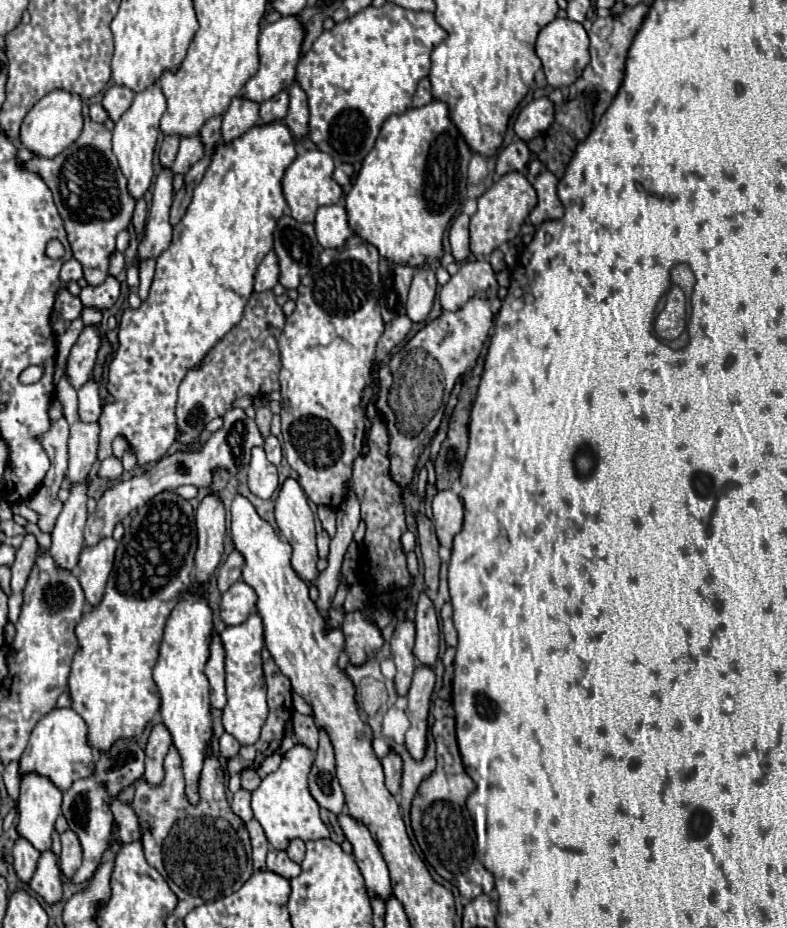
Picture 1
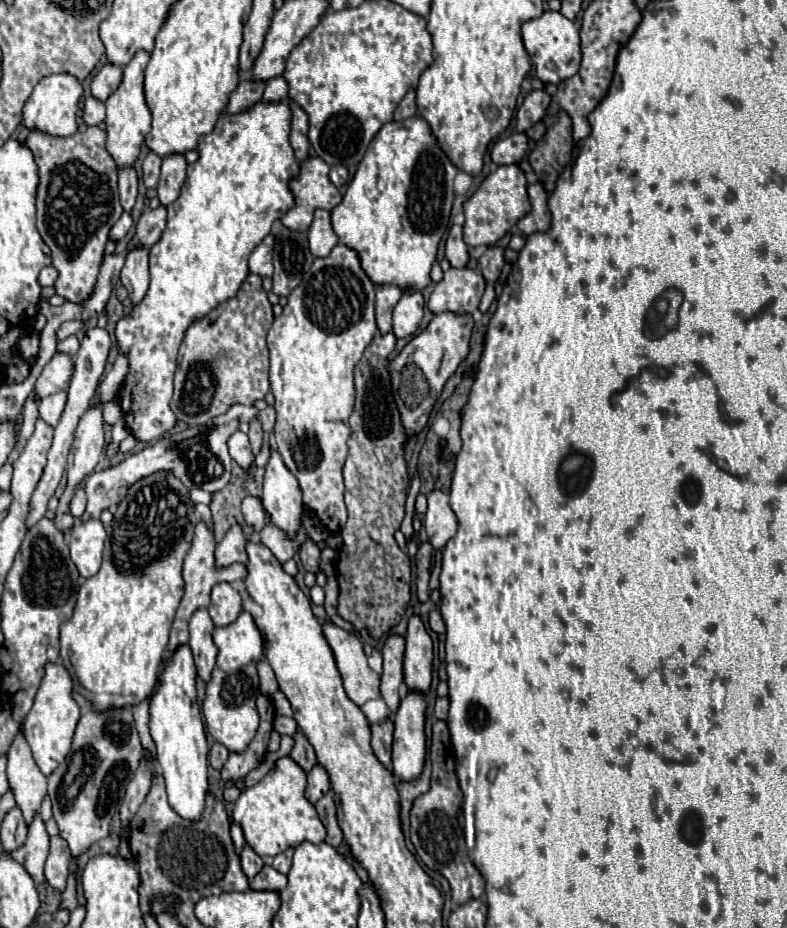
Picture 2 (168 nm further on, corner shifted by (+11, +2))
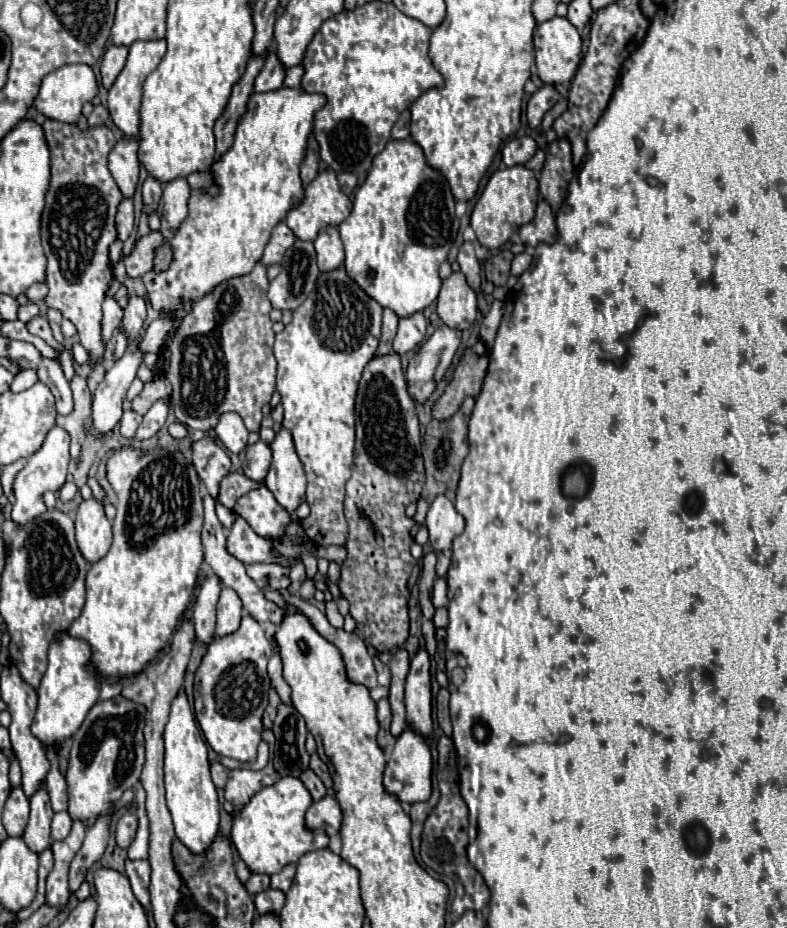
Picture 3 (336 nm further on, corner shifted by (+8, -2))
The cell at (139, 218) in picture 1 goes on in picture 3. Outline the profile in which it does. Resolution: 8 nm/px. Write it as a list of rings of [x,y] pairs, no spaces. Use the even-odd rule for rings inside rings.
[[[122,135],[108,155],[108,169],[124,197],[132,197],[138,183],[140,161],[138,161],[136,151],[138,151],[138,141],[126,139]]]

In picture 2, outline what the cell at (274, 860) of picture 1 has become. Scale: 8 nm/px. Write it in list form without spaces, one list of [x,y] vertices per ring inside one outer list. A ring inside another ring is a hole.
[[[263,865],[263,869],[251,879],[251,887],[257,891],[281,891],[287,885],[287,875],[279,873],[271,865]]]

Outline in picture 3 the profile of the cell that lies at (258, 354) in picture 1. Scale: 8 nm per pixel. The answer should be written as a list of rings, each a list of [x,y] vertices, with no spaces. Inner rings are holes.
[[[258,263],[248,275],[226,279],[224,283],[218,283],[208,295],[194,301],[190,311],[178,325],[176,335],[168,343],[170,367],[166,371],[166,377],[174,389],[170,405],[174,409],[176,419],[186,427],[210,431],[214,429],[222,413],[236,411],[242,417],[248,431],[256,433],[260,431],[262,405],[270,403],[270,397],[276,389],[276,359],[272,353],[274,331],[270,321],[272,305],[268,303],[266,293],[268,293],[266,267]]]

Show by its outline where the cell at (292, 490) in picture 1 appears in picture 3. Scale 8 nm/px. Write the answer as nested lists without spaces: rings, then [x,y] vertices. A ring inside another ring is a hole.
[[[280,427],[270,449],[274,459],[264,483],[274,493],[276,501],[294,513],[306,495],[306,475],[294,449],[292,433],[286,427]]]

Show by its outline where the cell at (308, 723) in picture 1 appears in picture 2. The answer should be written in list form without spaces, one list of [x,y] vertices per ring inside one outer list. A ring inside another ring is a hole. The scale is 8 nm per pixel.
[[[297,729],[297,735],[293,735],[293,749],[291,749],[291,759],[295,759],[305,771],[309,771],[315,763],[317,763],[317,757],[315,757],[315,751],[311,747],[311,743],[307,741],[307,737]]]

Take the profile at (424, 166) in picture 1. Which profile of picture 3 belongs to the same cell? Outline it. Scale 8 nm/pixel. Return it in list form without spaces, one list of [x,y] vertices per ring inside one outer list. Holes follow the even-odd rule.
[[[412,139],[390,141],[384,151],[374,157],[366,183],[358,187],[350,217],[338,225],[346,249],[344,269],[348,271],[350,279],[366,291],[366,295],[376,299],[382,307],[392,309],[400,319],[414,315],[416,311],[430,307],[440,293],[438,267],[448,257],[458,225],[460,221],[454,213],[454,197],[448,181],[440,171],[426,163],[422,147]]]

